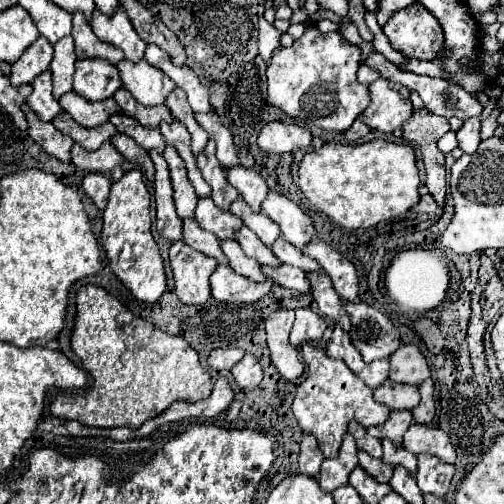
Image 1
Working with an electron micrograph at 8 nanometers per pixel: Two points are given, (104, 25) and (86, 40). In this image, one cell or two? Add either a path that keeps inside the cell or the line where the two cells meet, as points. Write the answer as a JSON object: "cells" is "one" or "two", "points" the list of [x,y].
{"cells":"two","points":[[89,21],[97,38],[100,38],[103,42],[111,43],[113,46],[117,46],[117,48],[121,48],[124,52],[124,59]]}

